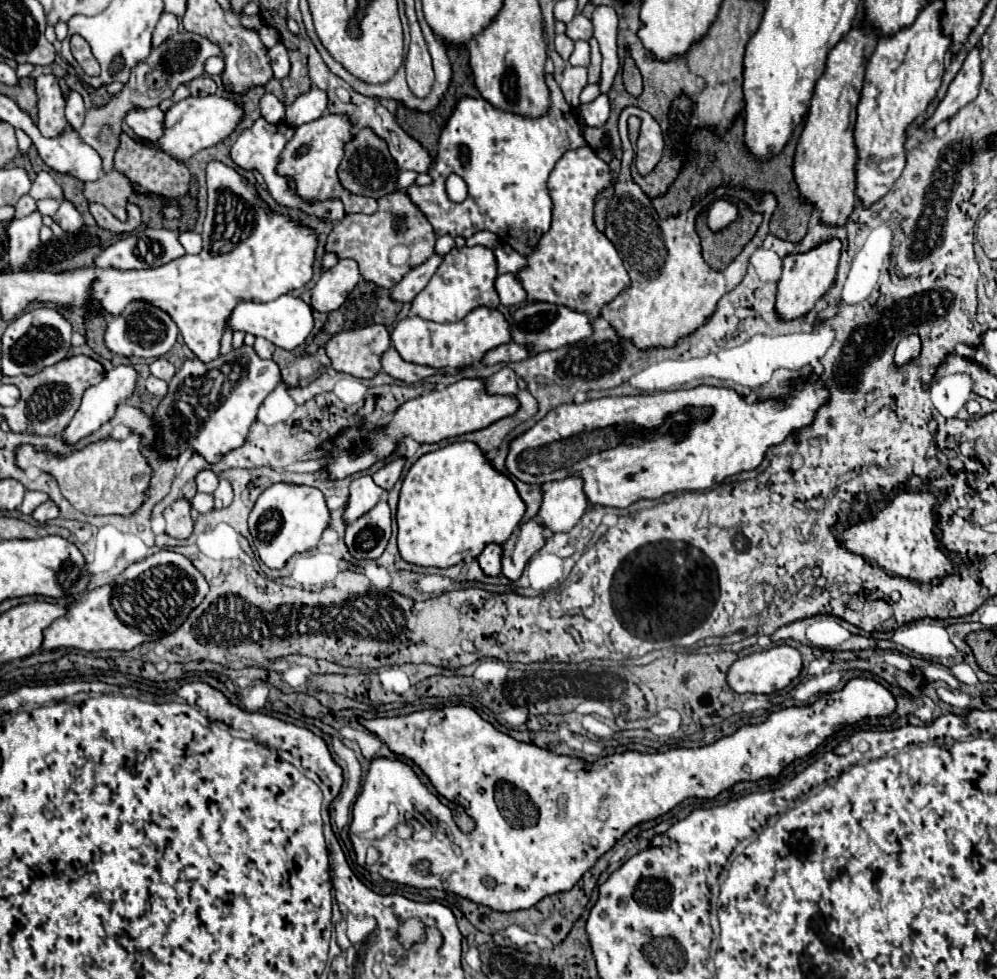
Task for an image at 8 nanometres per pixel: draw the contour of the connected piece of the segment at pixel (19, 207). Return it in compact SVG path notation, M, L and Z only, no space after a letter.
M23 195L19 201L17 201L17 205L15 205L15 217L19 219L19 217L25 217L25 215L29 215L29 213L33 213L33 211L37 211L37 201L31 197L31 195Z

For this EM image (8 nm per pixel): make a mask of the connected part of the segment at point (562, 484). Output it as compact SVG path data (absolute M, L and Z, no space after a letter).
M567 477L543 485L543 505L537 517L553 533L563 533L573 529L587 509L589 501L585 497L581 477Z

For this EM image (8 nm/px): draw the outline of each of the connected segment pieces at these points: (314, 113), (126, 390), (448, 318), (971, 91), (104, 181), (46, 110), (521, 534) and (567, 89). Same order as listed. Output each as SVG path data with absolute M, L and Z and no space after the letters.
M309 89L307 93L301 93L293 103L285 107L285 121L293 127L299 127L303 123L319 119L327 111L329 97L323 89Z
M119 365L119 367L113 367L101 383L89 387L83 395L83 401L81 401L81 407L77 409L73 421L69 423L69 427L61 433L61 437L67 441L67 443L77 443L81 437L85 435L91 435L95 429L99 429L103 423L107 423L113 413L115 413L115 407L125 401L127 397L131 397L133 389L135 389L135 383L137 383L137 371L129 365Z
M483 245L475 247L461 247L461 249L451 249L437 273L431 277L427 287L413 299L411 303L411 313L437 321L437 323L453 323L461 321L469 311L485 305L485 307L499 307L497 301L497 289L493 289L493 281L497 279L497 259L491 249Z
M971 49L961 71L955 75L951 81L943 101L935 109L935 113L923 123L923 129L935 129L941 121L951 119L961 107L965 107L969 101L973 101L979 93L979 83L981 83L981 59L979 59L979 49Z
M105 173L95 183L83 185L83 195L87 197L87 201L105 205L119 221L125 221L127 217L123 205L131 193L133 185L123 173Z
M39 75L35 79L35 88L38 97L38 121L37 127L45 137L55 137L59 135L67 119L63 115L65 109L65 99L59 89L59 79L55 75Z
M531 519L523 525L519 525L509 541L503 545L503 575L507 575L511 581L517 581L531 559L533 553L545 547L545 527Z
M567 65L563 75L559 77L559 85L561 85L561 91L565 95L565 101L569 101L571 107L577 107L579 95L583 91L583 87L587 85L587 69Z

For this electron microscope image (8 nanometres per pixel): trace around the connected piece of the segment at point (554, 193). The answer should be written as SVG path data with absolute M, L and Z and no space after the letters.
M589 145L569 149L561 155L547 181L553 201L551 229L543 233L537 247L527 257L527 269L517 273L529 301L567 305L585 311L591 321L595 321L601 307L613 301L629 285L629 275L617 249L593 223L593 201L609 183L611 175L607 163L599 159Z

